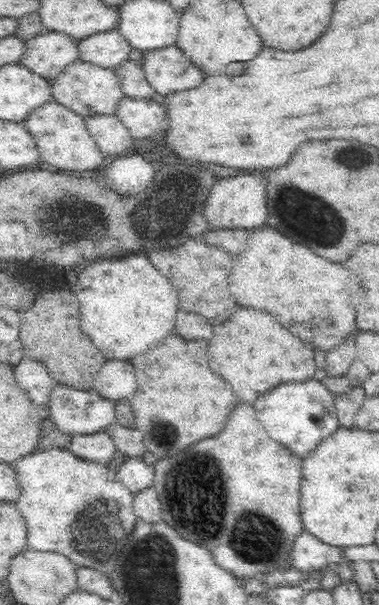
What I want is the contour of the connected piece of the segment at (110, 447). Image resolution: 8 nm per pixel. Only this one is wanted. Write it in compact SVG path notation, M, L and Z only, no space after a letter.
M105 429L97 433L74 434L69 449L77 457L104 464L112 462L115 452L118 451L113 438Z

